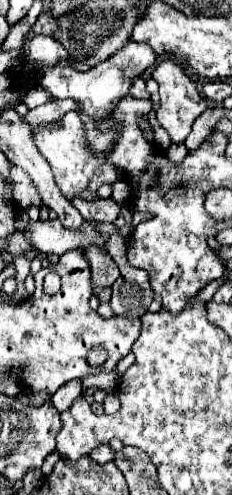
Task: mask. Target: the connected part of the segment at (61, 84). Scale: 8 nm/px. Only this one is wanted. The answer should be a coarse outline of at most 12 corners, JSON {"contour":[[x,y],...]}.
{"contour":[[130,41],[88,71],[42,67],[56,99],[74,99],[94,151],[114,147],[96,121],[114,113],[158,55]]}

